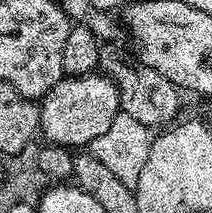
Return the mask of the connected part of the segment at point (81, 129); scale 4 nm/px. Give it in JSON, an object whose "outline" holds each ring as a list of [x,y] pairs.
{"outline":[[[103,74],[65,75],[63,80],[59,80],[42,97],[40,132],[49,144],[60,144],[63,148],[80,150],[90,146],[94,138],[99,138],[120,113],[120,95],[116,84],[108,76]]]}

